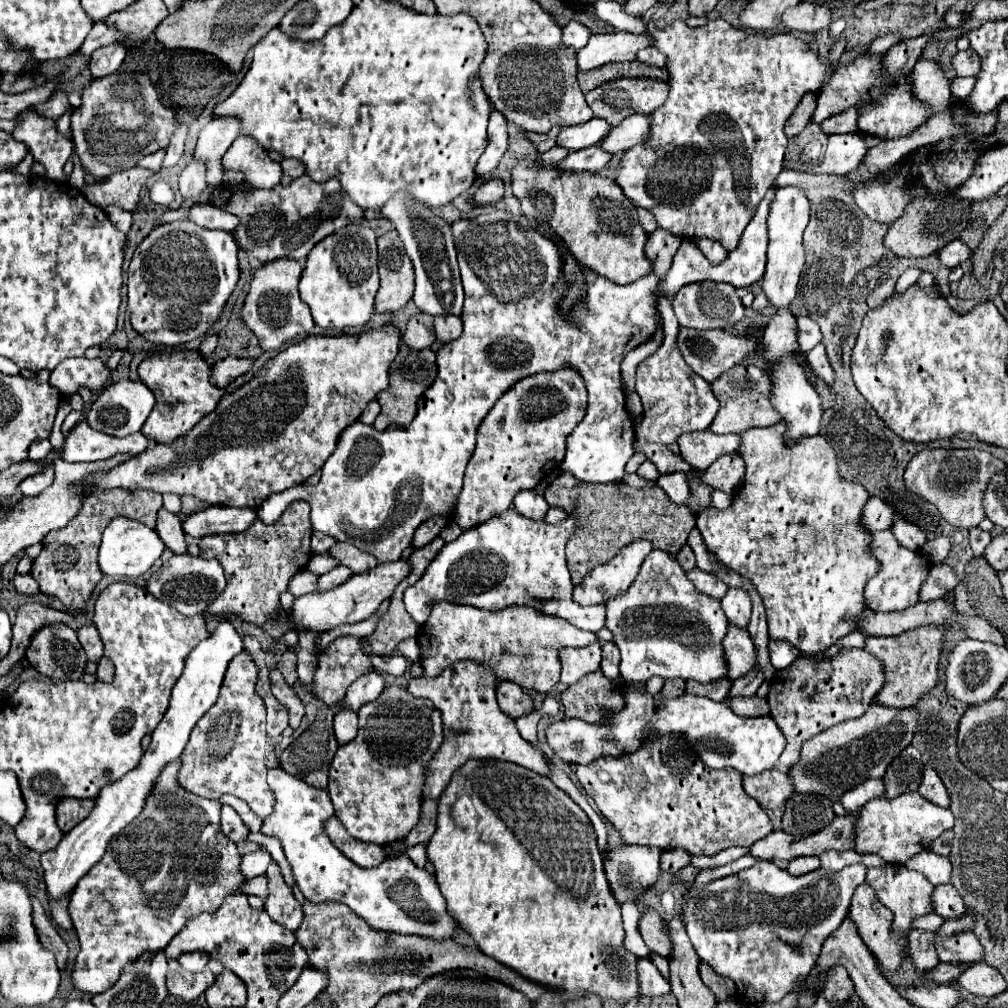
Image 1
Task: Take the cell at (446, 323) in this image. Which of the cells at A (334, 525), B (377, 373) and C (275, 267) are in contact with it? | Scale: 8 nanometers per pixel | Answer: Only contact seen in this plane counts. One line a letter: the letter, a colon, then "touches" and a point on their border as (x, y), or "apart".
A: touches (461, 332)
B: apart
C: apart

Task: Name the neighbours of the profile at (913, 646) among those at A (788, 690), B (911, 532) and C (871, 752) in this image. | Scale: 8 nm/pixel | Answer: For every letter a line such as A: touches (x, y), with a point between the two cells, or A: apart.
A: touches (883, 669)
B: apart
C: touches (893, 706)

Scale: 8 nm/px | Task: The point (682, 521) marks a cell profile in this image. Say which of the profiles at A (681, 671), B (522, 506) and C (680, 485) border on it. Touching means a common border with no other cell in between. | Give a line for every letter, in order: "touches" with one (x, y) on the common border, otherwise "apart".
A: touches (665, 551)
B: touches (545, 500)
C: touches (668, 496)

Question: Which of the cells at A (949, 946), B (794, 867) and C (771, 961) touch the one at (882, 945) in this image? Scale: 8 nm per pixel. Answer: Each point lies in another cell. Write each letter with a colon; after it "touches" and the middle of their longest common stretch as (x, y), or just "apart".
A: apart
B: apart
C: touches (851, 897)

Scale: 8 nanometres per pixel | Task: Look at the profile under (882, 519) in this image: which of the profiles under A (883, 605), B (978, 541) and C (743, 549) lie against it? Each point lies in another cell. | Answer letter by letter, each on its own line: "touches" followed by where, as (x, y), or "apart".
A: touches (881, 530)
B: apart
C: touches (861, 518)

